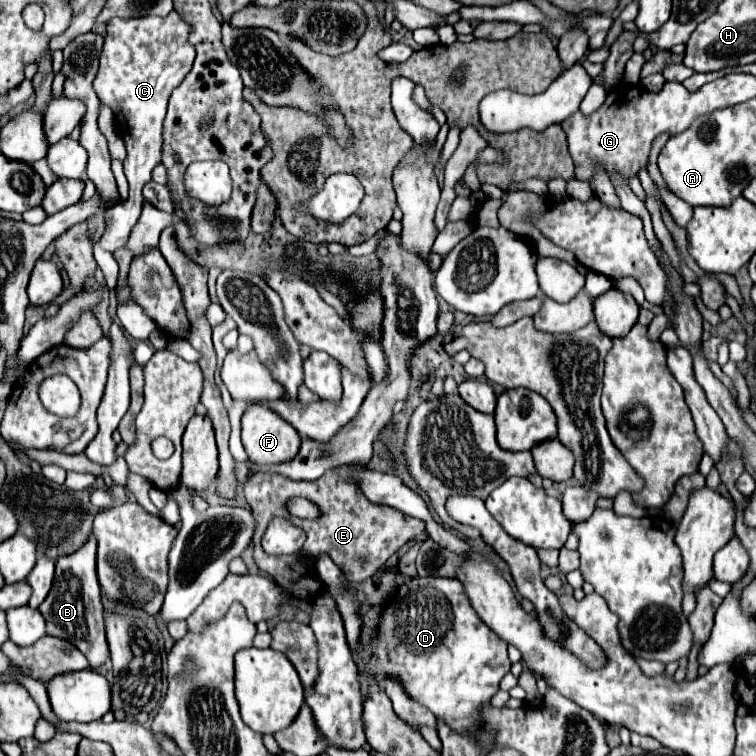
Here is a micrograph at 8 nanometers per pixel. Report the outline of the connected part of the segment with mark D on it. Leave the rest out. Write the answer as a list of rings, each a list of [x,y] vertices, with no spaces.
[[[415,577],[405,579],[391,601],[379,615],[375,637],[375,659],[379,669],[387,675],[387,669],[399,669],[403,673],[403,685],[411,697],[417,697],[421,705],[427,705],[435,717],[447,721],[455,731],[471,731],[479,727],[479,707],[499,691],[499,681],[511,669],[507,657],[507,643],[503,643],[475,613],[465,593],[463,583],[453,577]]]

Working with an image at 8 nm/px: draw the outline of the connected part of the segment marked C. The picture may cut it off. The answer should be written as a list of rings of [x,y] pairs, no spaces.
[[[171,11],[167,17],[115,17],[107,23],[103,57],[93,87],[101,103],[115,113],[117,133],[123,137],[127,147],[127,159],[123,161],[123,167],[129,181],[129,199],[105,213],[105,233],[101,237],[101,247],[105,251],[113,253],[125,247],[129,233],[141,215],[141,189],[147,181],[151,181],[153,167],[161,163],[163,119],[167,113],[167,101],[193,65],[189,33],[189,23],[185,23],[177,11]]]

